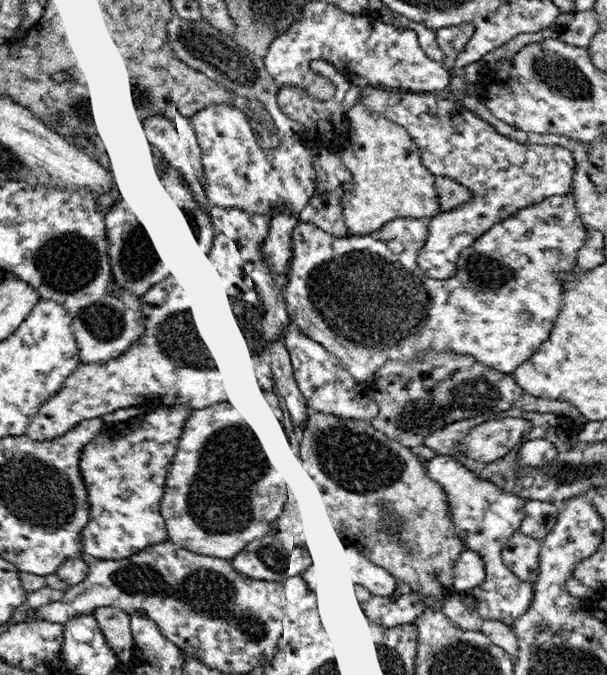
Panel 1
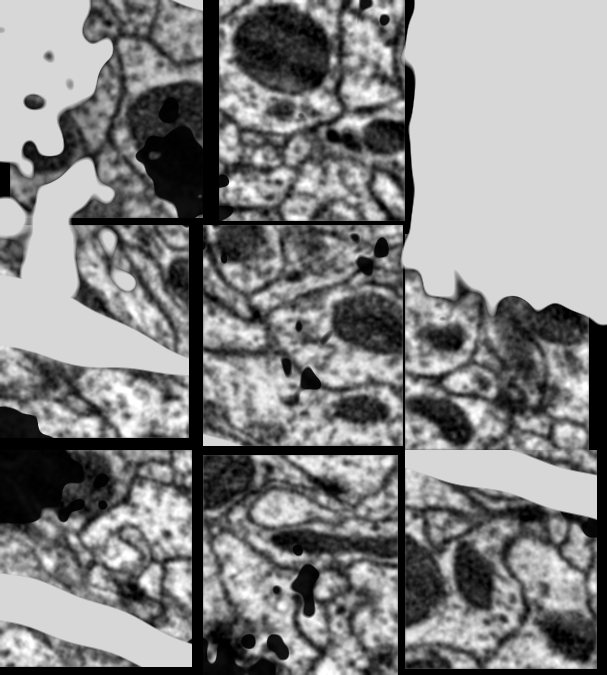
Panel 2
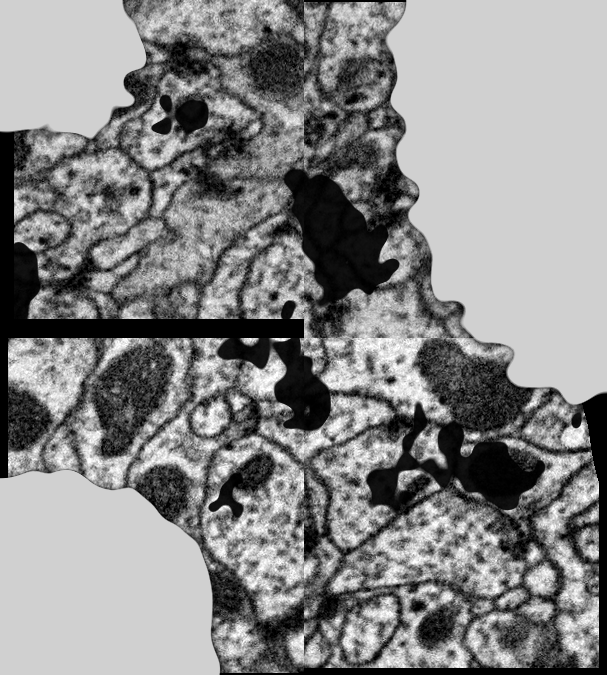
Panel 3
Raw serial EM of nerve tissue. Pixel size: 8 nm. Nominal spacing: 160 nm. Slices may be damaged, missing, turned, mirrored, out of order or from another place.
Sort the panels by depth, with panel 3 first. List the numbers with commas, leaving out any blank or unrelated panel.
3, 2, 1

